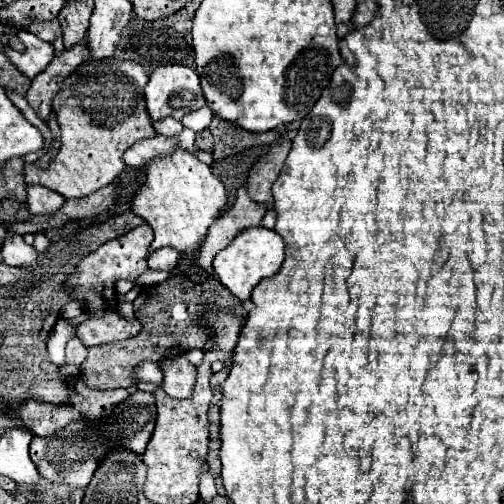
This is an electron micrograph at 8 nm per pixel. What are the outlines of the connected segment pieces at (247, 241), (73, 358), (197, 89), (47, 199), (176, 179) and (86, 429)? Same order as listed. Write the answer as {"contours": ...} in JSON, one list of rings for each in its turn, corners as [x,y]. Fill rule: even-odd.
{"contours":[[[[249,228],[245,232],[241,232],[225,250],[221,250],[215,260],[213,260],[213,268],[215,274],[219,278],[219,282],[231,290],[231,294],[235,298],[239,298],[241,302],[251,298],[251,290],[263,280],[273,276],[281,264],[285,260],[285,244],[279,238],[277,232],[267,230],[267,228]]],[[[71,338],[71,342],[67,342],[67,364],[75,364],[81,366],[87,358],[87,348],[79,342],[79,338]]],[[[183,64],[157,66],[151,72],[149,82],[145,86],[145,102],[147,102],[147,110],[151,114],[151,120],[161,120],[167,116],[181,120],[185,114],[205,106],[205,98],[203,98],[201,86],[199,86],[199,76],[195,74],[193,68],[183,66]]],[[[27,186],[27,206],[31,214],[53,214],[61,208],[65,198],[45,186]]],[[[175,148],[163,158],[149,160],[145,172],[147,180],[135,194],[133,212],[147,220],[147,224],[153,228],[155,240],[151,242],[151,248],[157,250],[171,246],[179,252],[187,252],[191,262],[195,262],[209,226],[215,218],[219,218],[219,212],[227,202],[221,180],[207,164],[185,148]]],[[[131,392],[129,400],[117,404],[111,416],[105,416],[101,422],[91,420],[75,420],[73,424],[61,428],[53,436],[33,436],[31,440],[31,460],[35,462],[39,474],[47,480],[63,480],[73,488],[87,486],[95,468],[99,468],[99,460],[103,460],[111,450],[131,450],[135,454],[143,454],[153,432],[157,418],[155,398],[143,392]]]]}

